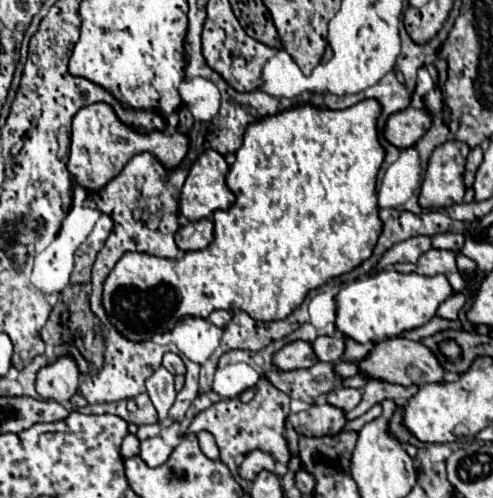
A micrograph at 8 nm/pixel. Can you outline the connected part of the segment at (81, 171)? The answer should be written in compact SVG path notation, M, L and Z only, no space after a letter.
M93 103L83 107L75 117L73 117L73 127L71 127L71 155L69 155L69 171L75 175L77 183L83 185L89 193L99 191L109 179L121 173L125 163L143 151L149 151L167 169L173 169L181 163L181 159L187 155L189 149L189 137L181 131L175 131L173 135L167 135L165 131L147 131L139 133L137 129L125 125L111 105L107 103Z

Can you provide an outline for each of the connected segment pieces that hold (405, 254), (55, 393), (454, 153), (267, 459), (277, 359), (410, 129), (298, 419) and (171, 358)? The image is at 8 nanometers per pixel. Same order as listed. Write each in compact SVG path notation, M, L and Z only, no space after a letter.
M413 237L413 239L405 239L397 245L393 245L389 251L385 251L385 255L377 261L377 265L373 267L371 273L381 271L383 267L387 267L389 263L417 263L419 255L431 249L431 239L429 237Z
M61 355L57 361L41 367L35 377L35 389L43 399L69 403L77 395L81 381L79 367L71 355Z
M445 141L433 151L419 195L423 209L451 207L463 201L463 173L469 151L461 141Z
M255 449L245 455L245 461L239 467L239 475L243 479L253 481L259 471L273 471L273 467L275 467L275 459L269 453Z
M293 341L287 343L277 355L273 357L273 363L281 371L293 371L293 369L305 369L317 363L317 355L307 341Z
M407 107L405 111L397 111L387 119L385 139L399 149L415 145L421 135L431 127L431 113L427 109Z
M329 403L313 405L307 411L301 411L301 413L295 413L295 415L291 413L287 417L287 421L293 425L293 429L299 435L309 435L309 437L335 435L347 423L345 411L341 411L339 407L333 407Z
M165 353L163 367L173 375L185 375L185 363L181 361L181 357L177 353Z

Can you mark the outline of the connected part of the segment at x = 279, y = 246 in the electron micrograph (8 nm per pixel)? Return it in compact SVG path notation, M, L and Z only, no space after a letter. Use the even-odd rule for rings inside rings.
M363 99L361 103L341 109L341 111L321 109L311 103L305 103L299 107L285 109L277 115L267 115L267 117L251 123L245 131L243 145L235 153L237 159L227 173L227 185L235 193L235 203L225 211L213 213L213 221L215 221L213 243L207 249L187 251L181 259L163 259L163 257L155 257L149 253L125 253L119 259L119 263L113 267L113 271L109 273L109 277L105 281L105 289L103 289L103 307L105 307L111 323L117 327L117 331L121 331L127 339L141 341L157 331L173 329L173 323L177 323L177 319L181 319L185 315L205 319L205 317L209 317L211 311L217 311L217 309L227 309L227 311L243 309L257 321L285 319L285 315L289 315L289 311L293 311L293 307L297 307L297 303L303 303L305 295L311 289L317 289L321 283L327 283L333 277L353 271L361 261L369 259L373 253L373 247L381 235L381 229L383 229L383 223L381 223L379 211L377 211L377 173L379 173L379 167L385 157L385 149L381 147L379 133L377 133L379 115L381 115L381 105L377 103L377 99Z

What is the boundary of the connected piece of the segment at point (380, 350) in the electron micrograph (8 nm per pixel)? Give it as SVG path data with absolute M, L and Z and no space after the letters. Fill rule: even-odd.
M387 337L387 339L377 341L373 345L373 349L369 351L369 355L359 361L359 373L367 375L369 379L377 379L377 381L387 381L387 383L397 383L397 385L409 387L409 385L413 385L413 381L405 373L407 365L417 365L423 371L421 381L425 381L425 383L443 381L443 367L437 361L437 357L423 343L411 341L411 339L405 339L405 337Z

